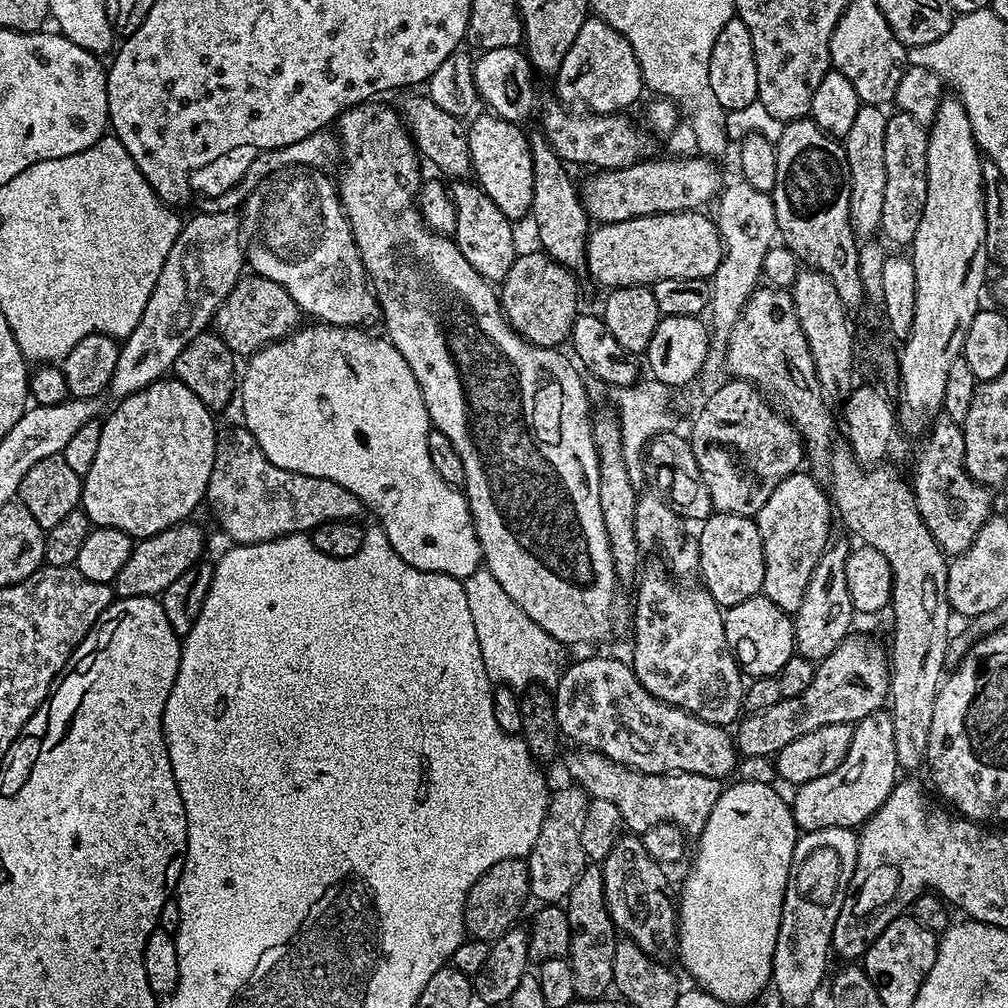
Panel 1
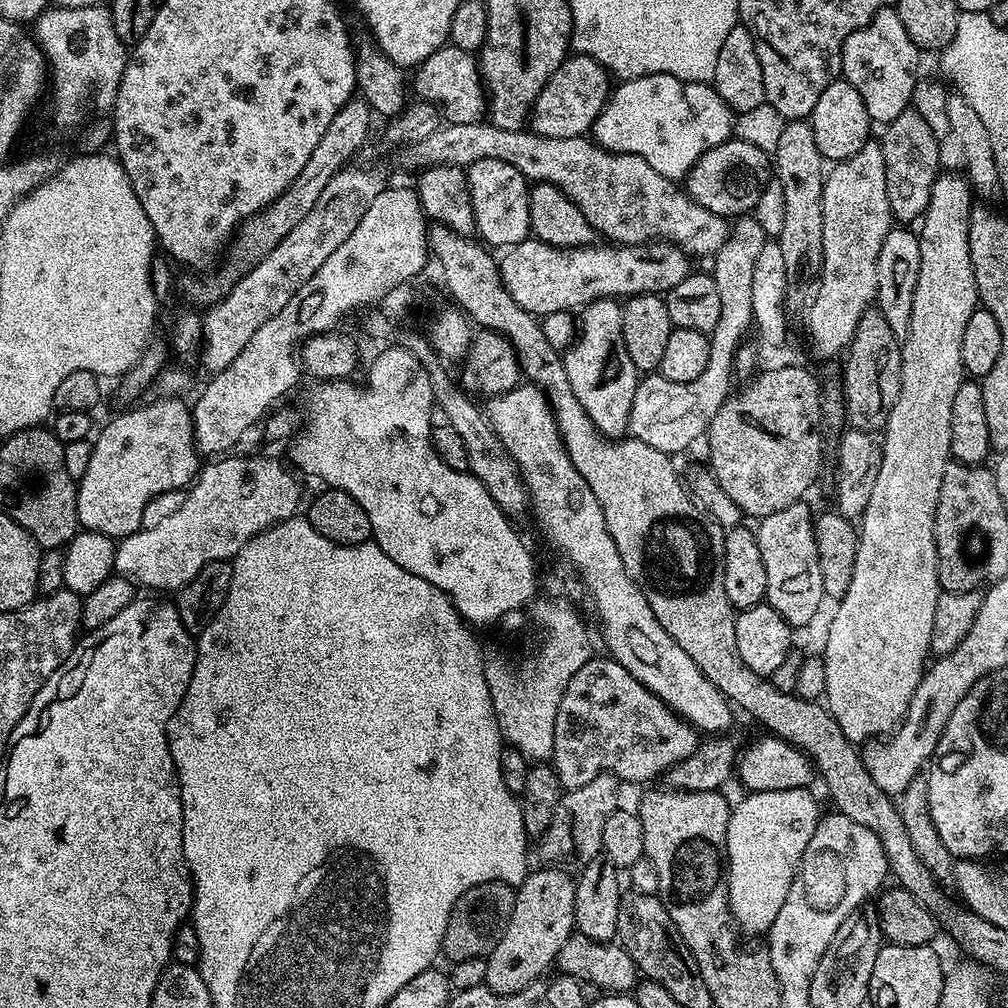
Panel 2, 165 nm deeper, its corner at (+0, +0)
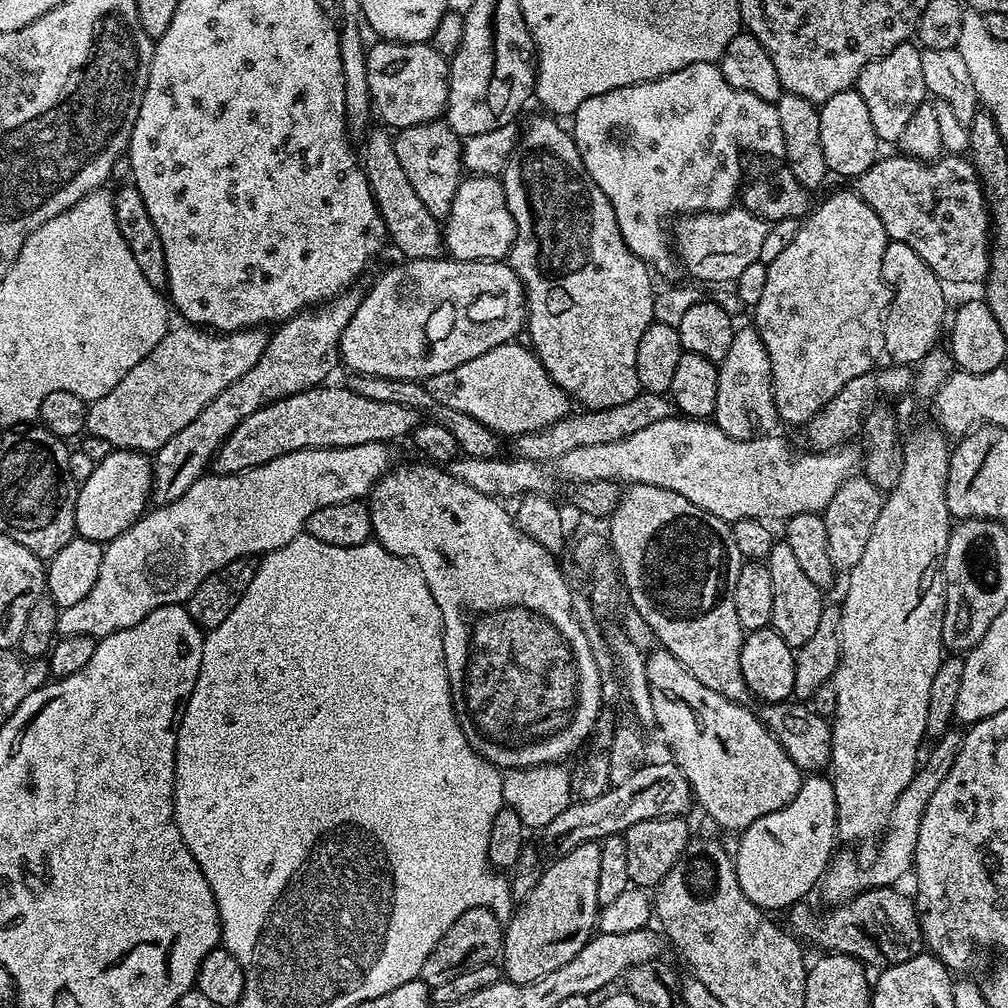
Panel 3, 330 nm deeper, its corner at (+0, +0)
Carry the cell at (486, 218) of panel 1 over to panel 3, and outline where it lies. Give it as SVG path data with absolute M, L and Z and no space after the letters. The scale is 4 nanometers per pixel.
M443 119L422 122L418 126L401 128L392 136L394 154L398 154L398 162L406 179L418 198L434 214L434 218L441 222L448 219L450 206L454 206L454 194L458 194L458 186L462 179L462 161L464 146L462 138L450 130L450 126Z

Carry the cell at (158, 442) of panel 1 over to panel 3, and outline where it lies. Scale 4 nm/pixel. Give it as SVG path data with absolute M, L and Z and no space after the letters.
M117 448L96 462L94 474L86 478L76 494L76 531L79 535L107 542L118 538L144 515L152 495L152 460L145 453Z

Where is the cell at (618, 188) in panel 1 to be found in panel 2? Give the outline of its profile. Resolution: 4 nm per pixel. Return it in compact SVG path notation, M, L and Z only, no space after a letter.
M733 138L704 154L688 171L686 191L690 199L698 206L710 210L710 214L725 218L747 217L773 176L769 153L763 152L750 142Z

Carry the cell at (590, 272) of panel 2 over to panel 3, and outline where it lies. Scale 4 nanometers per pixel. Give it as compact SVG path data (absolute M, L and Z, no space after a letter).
M437 258L434 260L405 259L404 264L396 264L388 268L372 284L372 289L363 293L358 310L354 318L346 326L340 339L340 358L343 367L353 368L353 373L362 376L377 376L378 378L398 378L399 380L419 380L426 382L434 374L442 374L445 370L454 370L454 366L462 366L462 362L470 362L470 358L478 358L486 354L486 350L494 350L494 346L515 341L516 336L526 328L526 301L524 287L518 274L511 264L504 260L454 260L451 258Z

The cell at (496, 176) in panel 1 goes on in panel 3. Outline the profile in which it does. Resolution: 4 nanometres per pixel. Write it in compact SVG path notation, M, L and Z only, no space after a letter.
M468 174L454 194L454 206L450 206L448 219L443 221L444 247L454 260L504 260L512 249L516 237L514 214L506 206L506 190L503 179L495 176Z

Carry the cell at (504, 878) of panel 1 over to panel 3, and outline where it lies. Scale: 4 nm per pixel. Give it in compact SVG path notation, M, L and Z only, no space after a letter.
M481 906L466 910L446 934L430 950L430 958L422 962L422 970L419 979L428 983L428 987L433 989L450 982L457 974L466 974L466 970L474 970L474 966L493 963L501 955L504 947L505 925L493 914L491 907Z

